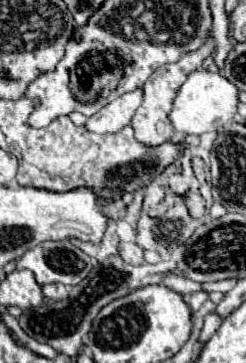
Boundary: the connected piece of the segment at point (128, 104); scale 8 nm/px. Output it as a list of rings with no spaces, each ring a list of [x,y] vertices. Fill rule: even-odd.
[[[142,89],[124,93],[116,101],[100,109],[96,115],[92,115],[86,121],[86,129],[94,133],[116,133],[126,125],[130,125],[130,119],[136,113],[140,103],[142,103]]]

